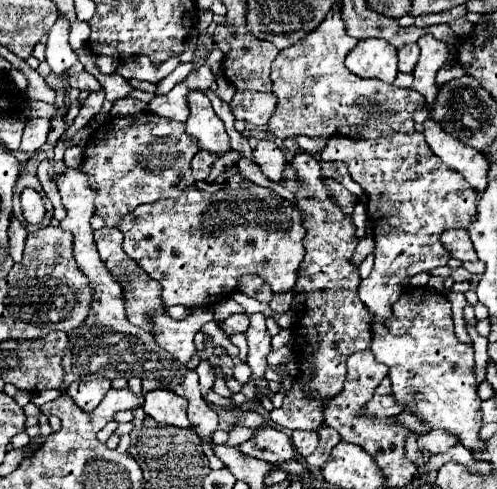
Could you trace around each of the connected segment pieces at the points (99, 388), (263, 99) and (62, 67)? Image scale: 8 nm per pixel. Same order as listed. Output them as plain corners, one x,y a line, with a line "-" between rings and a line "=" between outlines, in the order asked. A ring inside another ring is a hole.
94,379
94,381
76,381
72,383
66,393
74,399
74,403
78,407
82,407
84,411
92,411
94,407
98,407
98,403
104,399
104,395
110,389
110,381
108,379
=
236,91
234,99
230,101
230,111
234,119
244,119
252,125
266,125
268,117
276,107
276,97
272,93
258,93
258,91
=
64,19
56,21
56,31
48,35
46,43
46,61
56,75
64,75
76,61
78,55
68,43
68,23

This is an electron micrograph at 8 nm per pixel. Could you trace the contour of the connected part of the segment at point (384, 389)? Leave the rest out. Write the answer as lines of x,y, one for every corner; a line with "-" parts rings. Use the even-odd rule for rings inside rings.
384,377
382,383
376,387
372,401
368,401
368,405
364,405
364,413
368,413
370,417
392,417
392,415
402,413
402,409
392,399
392,389
390,389
388,377

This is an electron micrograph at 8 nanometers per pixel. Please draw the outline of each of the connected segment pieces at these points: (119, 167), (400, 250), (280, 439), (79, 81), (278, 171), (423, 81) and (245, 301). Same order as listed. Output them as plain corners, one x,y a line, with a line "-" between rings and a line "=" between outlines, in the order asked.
152,113
136,117
110,117
88,139
84,149
84,171
92,177
98,189
96,215
106,221
106,227
116,227
126,213
138,205
154,203
166,197
180,197
194,185
190,161
198,145
186,135
184,123
156,117
=
400,133
370,141
332,137
326,147
338,147
334,149
334,159
346,163
352,179
366,191
366,211
372,223
372,237
376,241
376,261
372,273
362,279
358,295
372,315
388,319
392,317
392,305
398,301
400,293
408,289
410,277
448,263
448,251
444,251
444,245
440,245
440,233
444,233
446,229
466,229
468,225
472,225
472,221
476,219
476,191
466,185
460,173
448,169
440,161
440,157
436,157
432,149
428,149
428,143
424,141
422,133
=
260,427
252,439
240,445
240,451
258,457
274,467
298,457
290,437
274,427
=
86,71
76,73
76,75
70,75
68,77
68,83
70,83
70,87
76,87
80,91
100,91
102,89
100,81
96,77
92,77
90,73
86,73
=
258,141
254,149
254,161
258,163
260,171
270,179
270,181
282,181
284,179
284,169
288,165
282,149
274,141
=
424,35
418,39
418,47
420,47
420,59
416,63
414,69
414,83
412,89
416,89
418,93
422,93
428,101
428,107
432,107
432,101
436,97
436,71
446,65
454,55
448,49
446,43
436,41
432,35
=
236,291
230,296
237,303
242,305
247,314
262,313
265,317
271,317
272,313
268,304
261,303
254,298
248,297
245,294

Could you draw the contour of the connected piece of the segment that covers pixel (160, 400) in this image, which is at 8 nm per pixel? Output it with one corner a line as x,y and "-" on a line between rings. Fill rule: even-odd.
156,389
144,395
142,409
162,425
190,427
190,421
186,419
186,405
188,401
184,401
184,397
168,389

